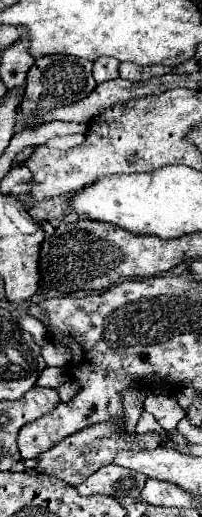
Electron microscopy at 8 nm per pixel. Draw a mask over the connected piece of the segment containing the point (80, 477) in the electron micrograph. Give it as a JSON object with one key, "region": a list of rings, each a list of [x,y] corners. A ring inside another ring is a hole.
{"region":[[[109,422],[109,424],[95,424],[95,428],[87,428],[87,430],[81,430],[81,432],[73,434],[73,436],[67,436],[65,440],[57,442],[57,444],[51,446],[49,450],[41,452],[41,454],[35,458],[35,460],[37,460],[35,470],[37,470],[39,474],[59,476],[61,480],[65,480],[67,484],[71,484],[71,486],[77,488],[77,486],[83,484],[93,472],[97,472],[99,468],[111,464],[111,462],[113,462],[113,456],[115,456],[117,452],[121,452],[121,450],[125,450],[125,448],[129,448],[129,450],[153,450],[153,448],[157,448],[159,442],[161,442],[159,434],[137,434],[137,436],[133,436],[135,442],[127,442],[125,438],[127,438],[127,432],[125,432],[123,424],[121,424],[121,432],[115,432],[113,422]]]}

